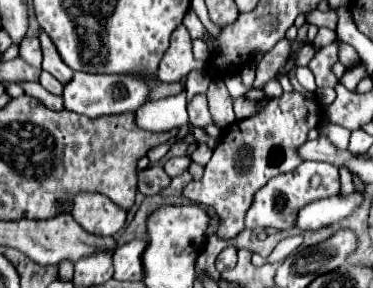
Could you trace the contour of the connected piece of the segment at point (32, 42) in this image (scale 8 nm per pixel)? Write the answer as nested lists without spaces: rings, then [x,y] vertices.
[[[25,37],[19,49],[19,55],[33,67],[41,67],[41,45],[37,37]]]

